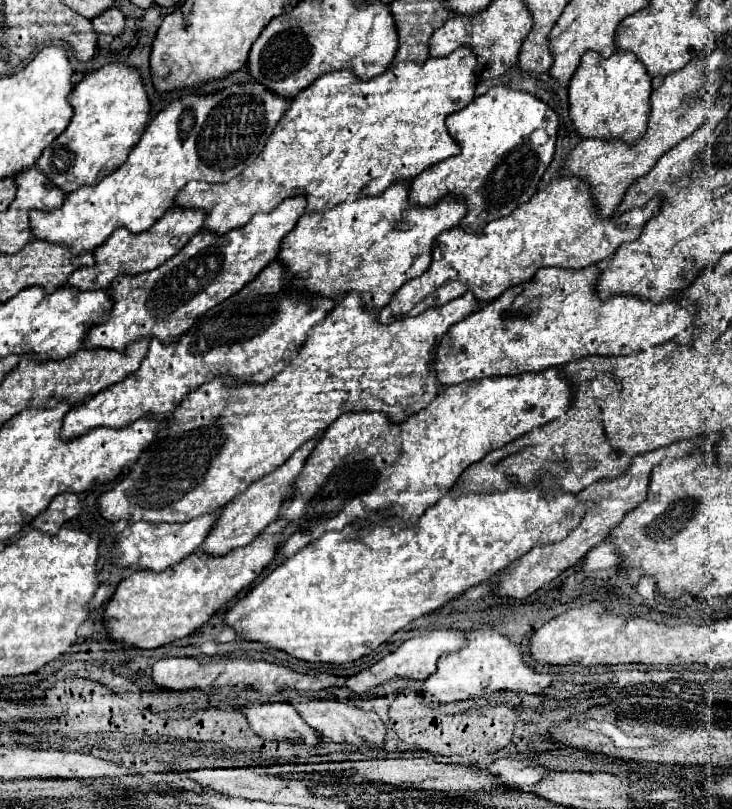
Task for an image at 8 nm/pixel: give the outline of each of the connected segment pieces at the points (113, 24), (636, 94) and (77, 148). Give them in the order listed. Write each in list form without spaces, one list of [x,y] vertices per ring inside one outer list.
[[[111,7],[111,9],[105,9],[101,13],[101,17],[91,19],[91,23],[93,23],[93,29],[97,33],[119,35],[123,31],[123,27],[125,27],[125,17],[123,17],[123,13],[117,7]]]
[[[619,49],[607,59],[597,51],[587,51],[569,81],[569,115],[577,133],[585,139],[621,137],[627,143],[639,139],[651,113],[651,79],[645,65],[631,51]]]
[[[107,63],[79,81],[69,95],[73,117],[67,129],[41,153],[37,167],[65,193],[81,185],[95,185],[103,175],[119,167],[143,135],[149,119],[149,99],[135,67]]]

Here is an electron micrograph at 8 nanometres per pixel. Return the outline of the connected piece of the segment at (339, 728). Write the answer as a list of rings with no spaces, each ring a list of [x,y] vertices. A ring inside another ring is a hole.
[[[293,697],[289,701],[293,709],[301,715],[301,719],[319,731],[321,737],[335,741],[335,743],[351,743],[361,751],[367,749],[381,749],[385,741],[385,725],[373,711],[363,711],[355,705],[335,699],[309,699],[309,697]]]

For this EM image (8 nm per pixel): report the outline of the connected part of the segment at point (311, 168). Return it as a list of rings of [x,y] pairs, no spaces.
[[[459,47],[447,57],[429,57],[423,65],[413,61],[401,61],[391,65],[385,73],[373,79],[359,79],[353,69],[331,71],[315,79],[305,87],[289,105],[279,125],[271,133],[265,149],[257,159],[241,173],[239,181],[229,183],[195,183],[191,181],[177,193],[177,207],[197,207],[207,211],[207,223],[203,229],[219,235],[243,227],[255,213],[273,211],[285,197],[305,195],[307,213],[327,211],[341,201],[365,195],[383,193],[393,181],[413,179],[423,169],[457,155],[459,143],[449,137],[445,117],[463,109],[473,101],[477,89],[477,57],[471,47]]]

